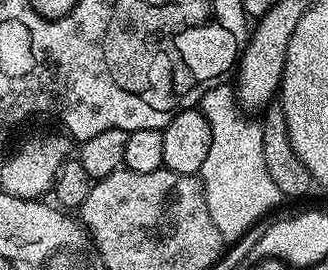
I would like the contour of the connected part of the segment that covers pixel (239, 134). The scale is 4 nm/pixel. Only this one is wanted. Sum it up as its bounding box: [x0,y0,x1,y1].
[200,84,283,244]

